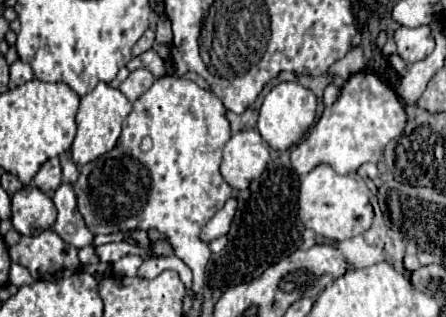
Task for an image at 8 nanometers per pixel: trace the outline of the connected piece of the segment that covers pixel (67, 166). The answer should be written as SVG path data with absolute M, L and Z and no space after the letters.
M70 151L60 157L60 165L62 165L62 171L64 171L64 181L74 183L74 181L78 179L78 167L76 167L76 163L72 161Z

